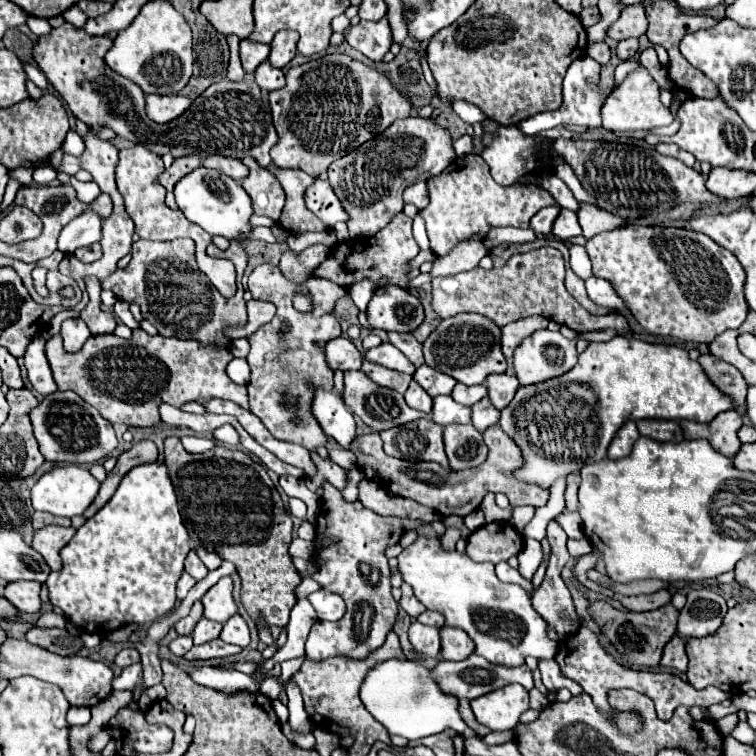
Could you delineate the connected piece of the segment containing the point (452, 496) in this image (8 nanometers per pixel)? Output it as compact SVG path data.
M497 425L489 427L483 433L483 437L485 437L485 443L489 447L487 459L479 467L463 469L457 473L447 473L437 463L403 461L397 457L389 457L383 451L379 433L369 433L369 435L357 437L357 441L353 441L351 451L357 455L357 467L363 471L363 475L369 481L377 483L381 489L385 489L391 495L401 495L401 497L413 499L421 505L435 509L441 515L463 515L465 517L481 505L481 499L489 491L491 493L505 493L509 497L511 507L517 507L517 505L543 507L549 499L549 491L545 491L537 485L521 483L521 481L513 479L513 475L511 475L511 471L521 465L521 451L517 449L517 445L509 437L505 437L505 433L501 433L501 429Z

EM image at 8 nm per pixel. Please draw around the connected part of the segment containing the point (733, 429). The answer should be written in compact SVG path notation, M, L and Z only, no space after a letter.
M733 409L719 413L709 423L679 421L679 425L681 425L687 441L707 439L711 443L711 447L715 451L719 451L721 455L725 455L725 457L733 457L741 447L737 431L743 425L743 421L741 421L741 415L737 411L733 411Z

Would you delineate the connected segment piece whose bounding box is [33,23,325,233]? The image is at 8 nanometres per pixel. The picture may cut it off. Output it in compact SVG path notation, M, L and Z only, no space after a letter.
M63 23L61 27L53 29L49 35L39 37L33 57L37 65L45 71L49 83L63 95L67 101L69 111L89 127L109 127L115 131L117 137L123 137L131 143L145 145L145 149L165 155L171 153L175 159L185 155L197 155L197 157L209 157L209 155L225 155L233 159L243 159L251 155L261 167L269 169L277 181L281 183L283 191L287 193L287 201L279 219L279 227L283 227L289 233L305 233L305 231L323 231L323 223L313 217L313 211L305 205L305 189L313 185L313 177L307 175L301 169L281 169L277 167L271 157L269 149L277 143L277 133L271 121L271 107L267 93L257 87L253 77L247 77L245 81L233 83L229 79L223 79L215 83L213 87L205 89L193 105L177 117L177 121L169 121L165 125L157 125L145 115L143 109L143 91L129 79L121 77L119 73L111 71L103 55L109 51L111 39L107 37L91 37L83 29Z

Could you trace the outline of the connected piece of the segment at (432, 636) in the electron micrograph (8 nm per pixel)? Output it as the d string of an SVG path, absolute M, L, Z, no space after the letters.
M413 621L409 627L409 641L417 653L423 657L437 657L439 655L439 629L437 627L425 627L423 623Z

